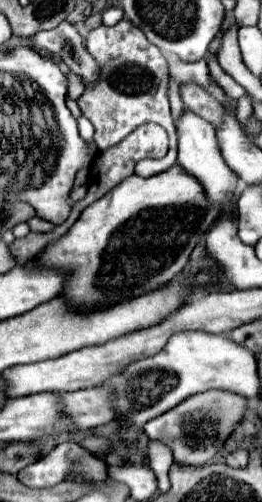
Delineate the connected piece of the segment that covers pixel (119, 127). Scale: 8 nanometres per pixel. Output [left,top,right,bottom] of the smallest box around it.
[77,21,177,177]

